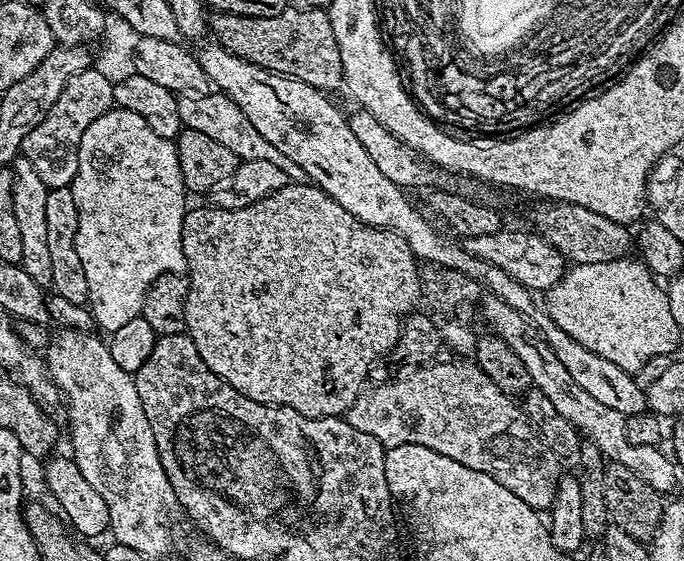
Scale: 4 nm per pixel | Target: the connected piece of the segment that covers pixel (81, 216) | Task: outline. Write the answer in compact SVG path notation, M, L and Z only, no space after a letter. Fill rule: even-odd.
M113 106L106 114L102 114L102 118L94 118L94 122L90 122L86 134L82 134L82 142L78 146L78 170L74 174L70 187L74 194L74 206L78 206L76 249L78 250L78 258L82 262L82 270L86 270L87 307L91 311L95 327L97 329L100 327L101 333L110 334L114 330L119 330L125 322L130 322L130 318L143 313L144 300L148 296L148 291L161 276L180 274L187 269L188 263L182 250L182 222L186 211L186 203L184 204L186 189L182 170L178 166L175 143L162 138L162 134L154 134L154 130L150 130L150 122L146 122L146 118L142 118L142 114L134 114L134 110Z

